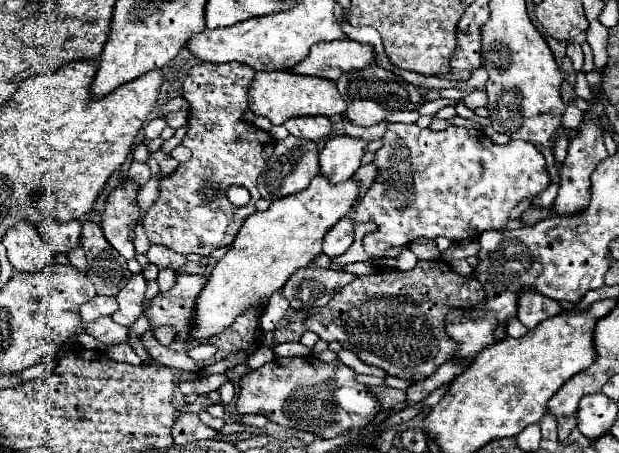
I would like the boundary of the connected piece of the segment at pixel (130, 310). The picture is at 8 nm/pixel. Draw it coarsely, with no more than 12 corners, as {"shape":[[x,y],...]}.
{"shape":[[145,277],[119,291],[113,321],[130,327],[143,313]]}

